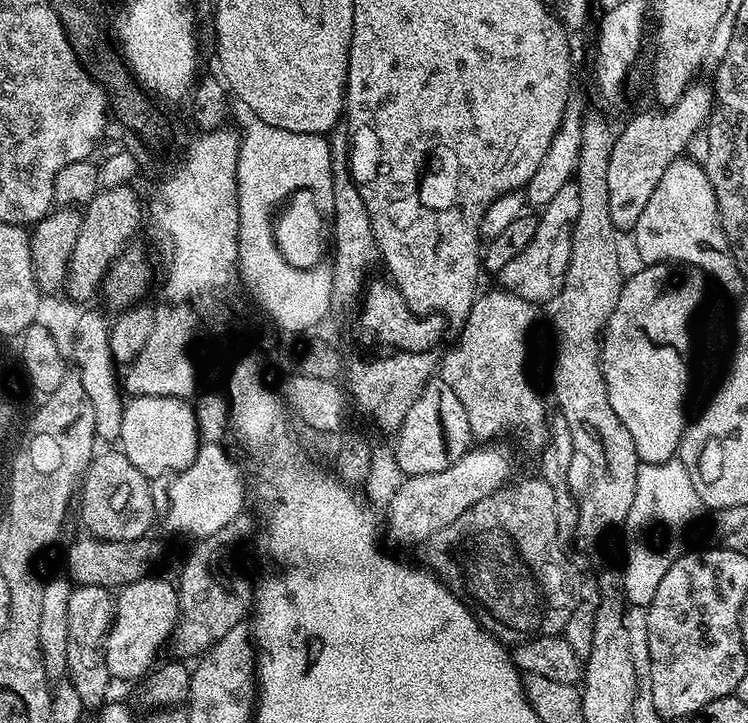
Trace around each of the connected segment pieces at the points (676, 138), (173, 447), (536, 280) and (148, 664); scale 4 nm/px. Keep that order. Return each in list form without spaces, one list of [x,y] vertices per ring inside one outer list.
[[[701,82],[693,83],[678,98],[674,106],[656,112],[640,112],[624,129],[616,132],[614,150],[610,150],[610,166],[607,172],[607,184],[610,189],[610,222],[616,227],[617,233],[628,234],[635,228],[638,218],[642,215],[642,209],[646,202],[650,202],[650,194],[654,194],[654,186],[662,182],[662,174],[672,163],[685,155],[684,147],[692,140],[696,131],[703,129],[708,123],[708,117],[712,114],[714,92]]]
[[[133,396],[123,407],[118,448],[126,458],[130,458],[130,462],[134,462],[134,466],[138,466],[138,470],[142,470],[144,476],[168,478],[194,462],[202,441],[196,421],[196,409],[188,400],[180,400],[177,396]]]
[[[575,182],[562,186],[550,202],[539,209],[534,238],[530,238],[530,246],[518,254],[508,265],[502,266],[498,274],[501,289],[513,292],[529,300],[531,304],[543,305],[543,300],[555,301],[560,294],[560,287],[564,284],[566,266],[570,266],[570,250],[572,249],[572,235],[574,222],[578,222],[578,186]]]
[[[149,574],[143,580],[135,580],[133,584],[123,585],[119,589],[114,600],[114,615],[112,618],[112,628],[108,632],[108,637],[104,640],[104,657],[108,667],[109,677],[120,680],[136,680],[148,675],[157,663],[156,655],[160,652],[160,647],[167,645],[172,638],[172,632],[176,629],[176,619],[180,616],[178,606],[177,585],[168,580],[155,580],[155,575]]]

